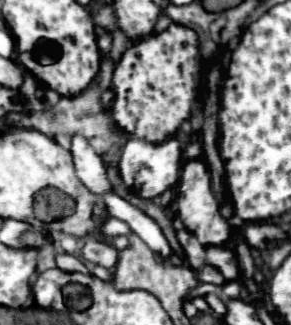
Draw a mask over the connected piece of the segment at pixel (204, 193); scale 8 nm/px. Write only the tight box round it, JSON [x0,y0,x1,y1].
[178,159,232,247]

